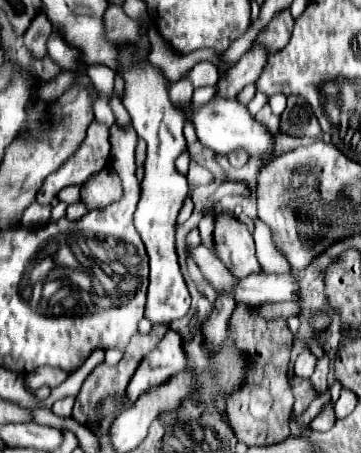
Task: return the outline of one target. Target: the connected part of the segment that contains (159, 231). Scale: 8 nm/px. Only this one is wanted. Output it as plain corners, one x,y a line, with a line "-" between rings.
149,61
141,65
129,65
123,71
125,79
125,99
123,105
131,115
131,125
137,131
139,139
147,143
147,159
145,159
145,179
141,181
141,199
135,211
135,229
139,231
147,255
149,255
149,289
147,289
147,305
145,317
155,323
173,323
181,319
189,311
189,291
185,287
177,251
175,251
175,225
179,209
183,207
187,195
187,179
175,171
175,159
185,149
183,125
185,117
179,107
169,101
167,81
163,73
153,67

